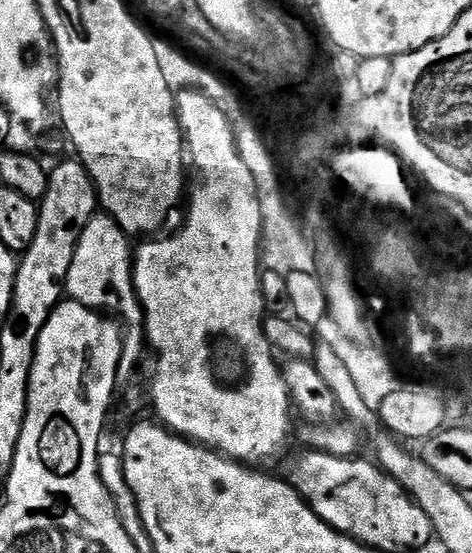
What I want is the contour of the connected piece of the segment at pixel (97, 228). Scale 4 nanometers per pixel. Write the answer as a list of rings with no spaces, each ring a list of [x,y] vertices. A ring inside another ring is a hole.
[[[105,213],[94,214],[84,233],[80,233],[76,257],[72,257],[72,269],[68,269],[65,290],[73,302],[89,307],[95,313],[109,313],[124,324],[122,356],[118,366],[118,382],[122,385],[131,382],[129,379],[133,377],[134,370],[142,363],[142,354],[148,351],[144,326],[146,313],[138,302],[138,294],[134,292],[132,246],[129,242],[131,240],[115,219]]]

